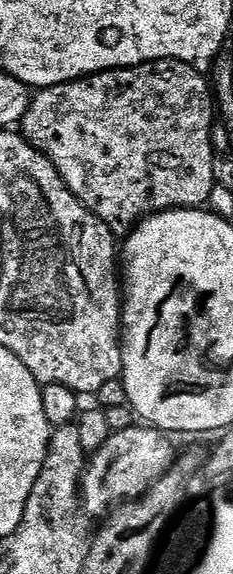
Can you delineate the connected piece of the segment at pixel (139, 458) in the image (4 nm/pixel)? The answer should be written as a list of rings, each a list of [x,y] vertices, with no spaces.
[[[150,427],[139,428],[143,429],[123,429],[120,431],[120,433],[118,430],[118,432],[116,432],[106,441],[104,447],[99,448],[98,451],[90,456],[90,459],[88,460],[86,467],[84,468],[84,473],[81,477],[81,503],[86,514],[88,512],[91,515],[99,515],[98,517],[103,517],[106,516],[111,511],[111,509],[117,507],[118,505],[125,502],[130,502],[132,499],[142,497],[143,494],[147,492],[147,489],[150,488],[150,486],[154,484],[155,481],[161,479],[163,475],[169,472],[171,466],[175,463],[177,458],[177,450],[175,451],[174,447],[171,446],[172,438],[170,436],[164,435],[158,429],[153,429]]]

